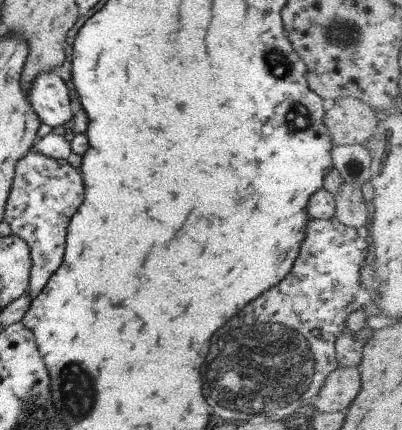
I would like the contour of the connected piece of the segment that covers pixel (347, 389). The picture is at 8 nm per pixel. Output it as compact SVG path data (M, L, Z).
M337 367L324 380L323 386L316 393L313 406L316 412L341 412L353 400L355 392L359 390L359 376L356 367Z

